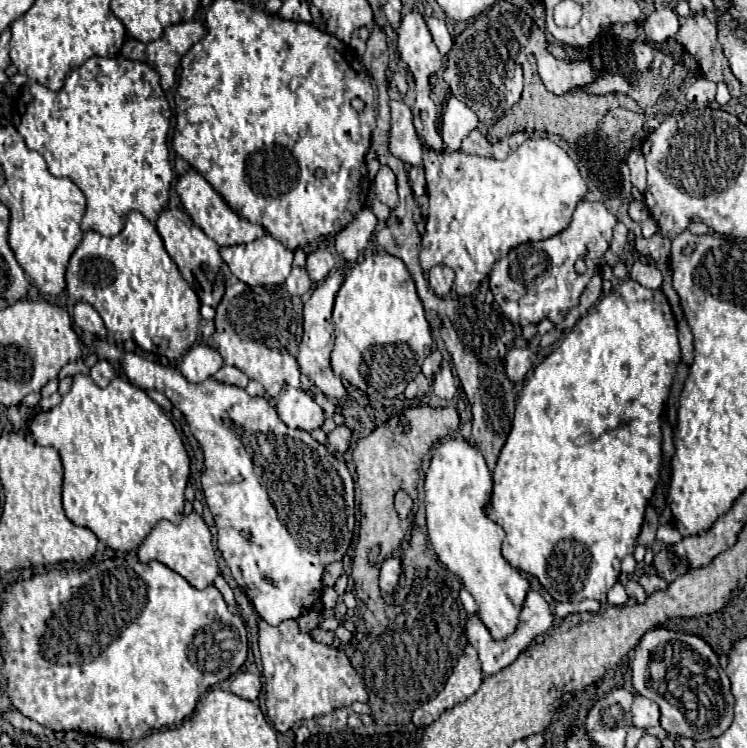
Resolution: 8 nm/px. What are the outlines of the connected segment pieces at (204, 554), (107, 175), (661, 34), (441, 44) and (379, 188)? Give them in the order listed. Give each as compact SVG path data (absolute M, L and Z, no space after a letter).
M196 511L186 515L180 525L172 525L170 521L160 521L140 545L138 559L142 563L148 563L148 561L164 563L166 567L182 575L196 589L206 589L218 575L218 563L216 563L216 555L212 547L210 529L206 527L204 519Z
M122 55L112 59L92 57L82 67L66 75L66 83L58 93L34 83L30 89L30 101L20 119L18 133L24 137L28 149L38 151L54 177L72 179L86 197L86 213L80 221L82 231L96 231L104 237L114 237L124 227L124 217L130 211L140 211L148 221L156 221L158 213L168 203L173 169L169 162L166 137L170 131L170 105L158 83L158 75L152 67L140 61L130 61Z
M662 7L662 9L656 9L654 13L650 13L642 21L642 27L646 31L648 41L652 41L652 39L664 39L666 41L666 39L674 37L678 31L678 15L670 7Z
M430 17L426 23L428 23L428 29L430 29L432 37L434 37L434 43L436 43L440 55L444 57L450 51L450 47L452 47L452 37L450 37L444 21L438 21L436 17Z
M380 167L376 179L374 179L374 185L372 185L372 191L376 195L378 201L382 201L384 205L388 205L390 209L394 209L399 204L399 196L397 192L396 175L392 173L390 167Z

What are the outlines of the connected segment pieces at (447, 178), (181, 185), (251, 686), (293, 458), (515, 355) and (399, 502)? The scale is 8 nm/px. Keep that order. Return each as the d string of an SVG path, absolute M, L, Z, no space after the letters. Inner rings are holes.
M390 101L390 109L392 155L396 155L400 161L412 167L422 167L426 173L426 193L430 199L430 207L426 217L426 233L422 235L420 267L448 265L450 269L454 269L456 279L452 291L456 295L474 293L480 281L490 273L492 265L498 259L506 257L510 249L528 241L548 239L560 233L564 227L568 227L576 203L586 195L586 183L580 177L576 163L568 157L568 153L562 147L558 147L550 139L528 139L504 161L468 155L462 151L434 151L418 139L416 129L412 125L412 113L404 101Z
M194 169L186 171L178 183L176 183L176 193L186 209L186 213L192 217L192 221L210 237L214 239L220 247L228 247L228 245L240 245L240 243L252 243L254 239L262 237L266 231L262 225L254 225L250 221L246 221L244 217L240 217L234 209L228 207L228 203L224 201L224 197L212 189L212 185Z
M240 671L234 675L232 683L230 683L230 691L242 699L248 699L248 701L258 701L258 693L262 689L262 683L260 683L260 677L254 675L254 673L248 673L248 671Z
M128 351L122 353L118 363L130 383L138 385L140 381L141 389L164 393L186 417L192 435L198 439L204 451L202 487L218 529L218 551L230 567L234 581L256 607L258 615L268 625L278 625L286 619L298 619L312 609L314 601L322 593L324 567L332 561L340 561L352 541L354 479L344 461L336 459L336 455L330 455L330 451L316 443L310 433L290 431L264 397L252 397L244 389L220 383L212 377L198 385L188 383L180 371L146 361ZM290 523L294 523L294 535L288 531ZM244 529L252 533L250 541L240 535ZM264 575L270 575L276 585L264 581Z
M512 347L506 355L506 375L516 383L534 367L534 353L528 347Z
M404 491L396 493L396 511L400 513L400 517L402 517L402 519L404 519L404 517L408 517L410 509L412 509L412 499L410 499Z

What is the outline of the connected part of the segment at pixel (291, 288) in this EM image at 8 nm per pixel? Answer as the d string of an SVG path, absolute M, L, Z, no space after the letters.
M292 267L292 273L288 275L288 279L286 279L284 285L286 285L286 289L288 289L290 295L302 297L312 287L312 281L310 281L310 277L308 277L308 273L306 273L304 267Z

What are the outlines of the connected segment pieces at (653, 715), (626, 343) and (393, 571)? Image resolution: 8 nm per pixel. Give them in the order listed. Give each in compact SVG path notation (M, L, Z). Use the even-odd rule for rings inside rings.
M636 695L632 703L632 725L638 729L648 729L658 725L658 719L660 719L658 705L648 697Z
M628 279L618 289L614 289L610 295L602 297L596 303L596 307L590 313L586 313L574 325L574 329L566 335L566 339L560 343L560 347L554 349L534 369L532 377L522 387L518 403L516 403L516 411L514 411L512 431L510 431L510 435L508 435L508 439L506 439L506 443L504 443L500 455L498 455L496 469L492 473L494 489L492 489L490 501L486 505L486 513L494 523L498 523L506 531L502 557L514 569L530 573L532 577L536 577L540 581L540 585L552 595L554 601L580 603L584 599L596 599L604 605L608 589L618 581L620 561L628 553L634 553L636 539L640 535L640 527L642 527L642 521L644 521L646 505L648 505L648 501L654 493L654 487L656 487L658 479L660 479L662 411L664 411L664 403L666 403L668 393L670 393L670 385L672 385L672 377L674 377L678 361L680 361L680 345L678 345L678 335L676 335L676 321L674 321L670 305L666 301L666 295L662 291L646 289L640 283Z
M388 557L380 569L380 591L392 593L396 587L396 579L400 577L400 559Z

